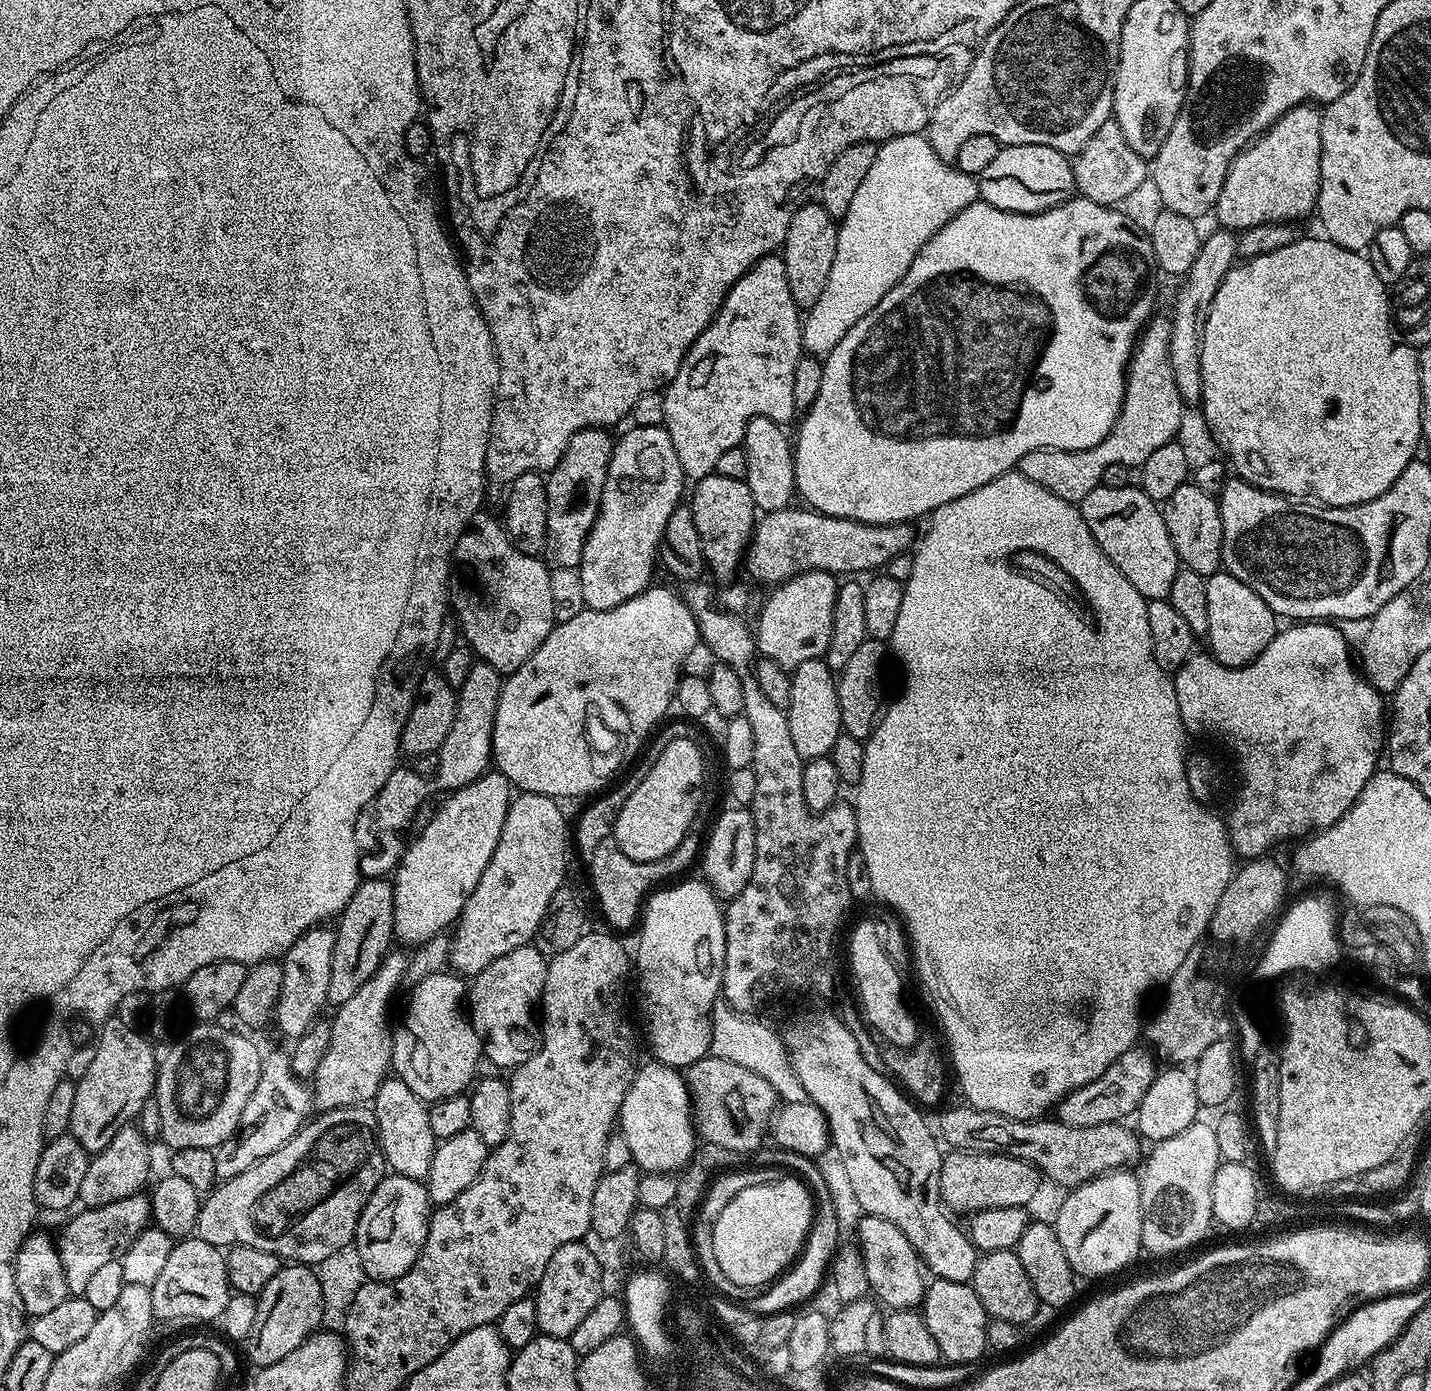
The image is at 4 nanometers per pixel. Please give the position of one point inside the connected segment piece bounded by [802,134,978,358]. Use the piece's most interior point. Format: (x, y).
(908, 195)

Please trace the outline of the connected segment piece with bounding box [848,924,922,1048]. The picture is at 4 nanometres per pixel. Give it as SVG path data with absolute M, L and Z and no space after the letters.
M860 924L848 940L848 964L852 967L852 980L860 995L862 1016L871 1031L881 1041L888 1041L899 1048L909 1048L921 1039L922 1032L916 1025L910 1009L904 1005L904 988L900 985L900 972L892 965L880 936L872 924Z

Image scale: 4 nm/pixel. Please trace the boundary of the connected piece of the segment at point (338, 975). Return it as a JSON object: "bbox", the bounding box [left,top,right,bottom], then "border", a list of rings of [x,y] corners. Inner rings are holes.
{"bbox":[328,879,394,1006],"border":[[[361,879],[354,890],[354,898],[344,908],[338,917],[334,931],[334,958],[330,962],[330,990],[328,1004],[339,1006],[345,1004],[351,996],[378,970],[384,961],[384,955],[390,951],[393,943],[392,926],[394,924],[394,890],[392,880]]]}

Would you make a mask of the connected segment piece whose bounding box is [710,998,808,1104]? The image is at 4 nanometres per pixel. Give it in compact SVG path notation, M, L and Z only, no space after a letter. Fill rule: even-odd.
M722 998L717 999L712 1007L712 1046L711 1055L724 1058L735 1065L746 1066L755 1074L760 1074L770 1082L781 1101L793 1104L799 1100L807 1101L806 1090L802 1090L802 1082L798 1082L798 1074L794 1074L794 1066L788 1057L788 1048L784 1045L783 1035L775 1032L768 1024L752 1018L749 1024L740 1024L741 1013L736 1012Z

